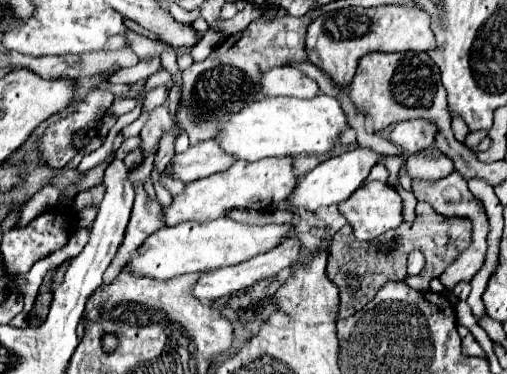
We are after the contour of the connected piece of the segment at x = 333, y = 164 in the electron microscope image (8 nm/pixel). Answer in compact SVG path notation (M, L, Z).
M357 148L357 150L343 152L339 156L333 156L333 158L325 160L325 162L321 162L315 170L311 170L299 182L299 186L293 190L289 200L291 200L293 206L299 206L299 208L305 208L305 210L311 210L311 212L315 212L321 206L339 204L339 202L347 200L363 184L363 180L367 178L371 168L379 162L379 158L381 156L377 152L373 152L373 150L369 150L369 148Z

